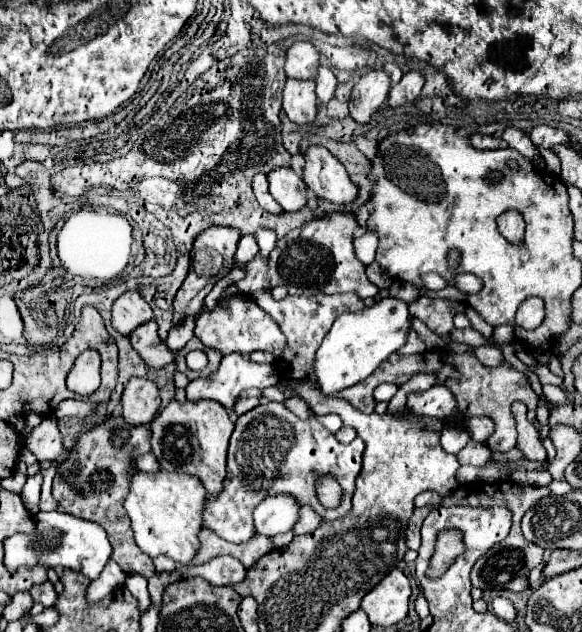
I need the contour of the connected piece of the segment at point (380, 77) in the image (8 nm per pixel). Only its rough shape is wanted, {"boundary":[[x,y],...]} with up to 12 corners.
{"boundary":[[370,70],[358,78],[350,116],[370,124],[388,100],[390,76]]}

